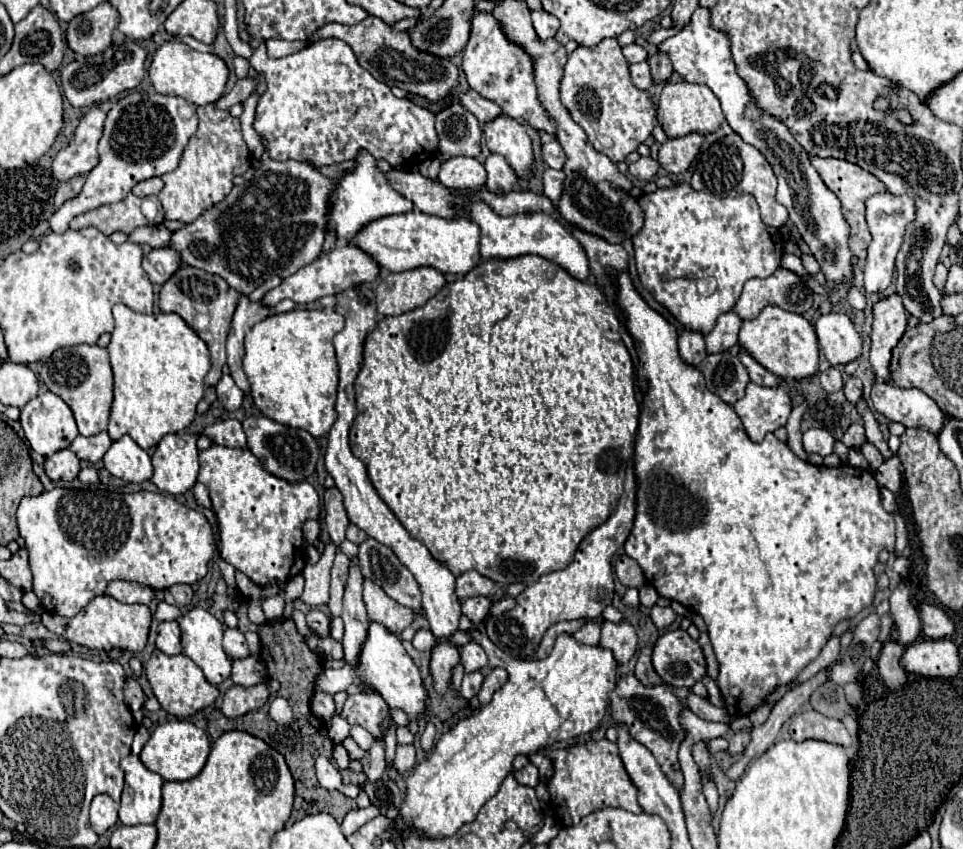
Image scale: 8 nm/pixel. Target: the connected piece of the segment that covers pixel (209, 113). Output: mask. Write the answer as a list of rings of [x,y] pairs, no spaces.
[[[215,104],[199,106],[197,114],[199,128],[183,150],[179,166],[173,172],[161,176],[165,188],[159,194],[165,218],[181,220],[185,224],[195,222],[205,210],[213,208],[213,204],[223,202],[233,188],[231,180],[235,176],[243,176],[251,166],[251,156],[241,136],[239,118],[233,118],[227,110],[215,108]]]

